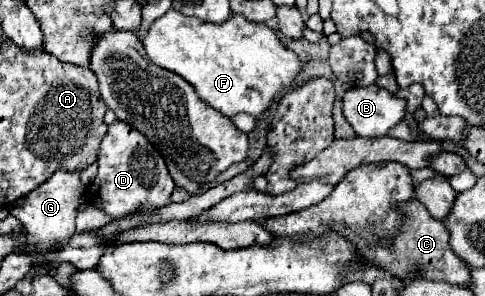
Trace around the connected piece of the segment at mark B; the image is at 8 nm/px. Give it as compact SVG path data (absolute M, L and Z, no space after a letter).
M376 84L364 86L364 88L350 88L344 92L342 100L344 100L342 102L344 118L348 120L348 124L354 128L354 132L358 136L366 136L366 138L386 136L390 128L394 128L398 122L402 122L404 112L406 112L406 104L402 98L392 96L386 88L378 88Z

